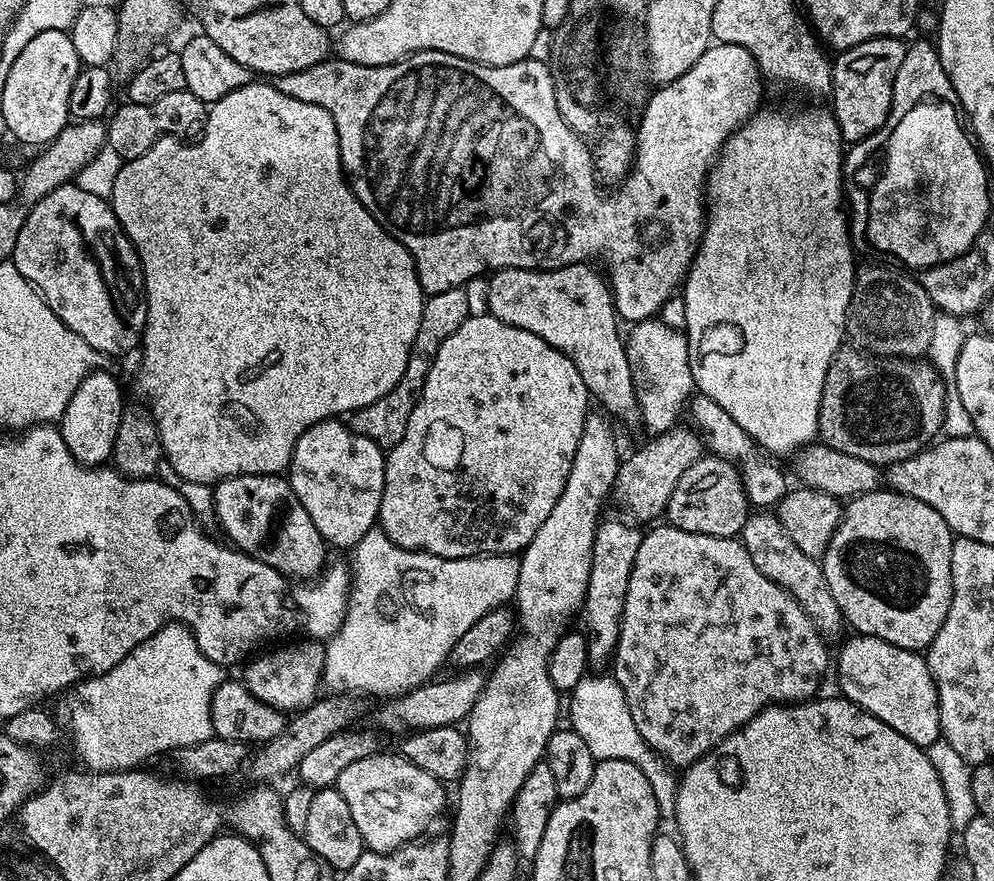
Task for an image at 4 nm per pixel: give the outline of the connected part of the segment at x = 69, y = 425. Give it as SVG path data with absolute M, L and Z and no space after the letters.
M105 370L90 373L76 390L66 406L58 427L66 442L66 450L86 468L104 466L112 459L114 438L118 438L118 426L126 411L120 384Z

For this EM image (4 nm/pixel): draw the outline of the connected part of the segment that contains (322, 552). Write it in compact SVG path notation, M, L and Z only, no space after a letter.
M283 475L231 476L219 480L212 488L212 507L215 519L220 519L229 536L227 539L239 551L258 562L266 562L266 566L278 570L285 578L308 582L324 571L329 545L318 534L318 526L314 526Z

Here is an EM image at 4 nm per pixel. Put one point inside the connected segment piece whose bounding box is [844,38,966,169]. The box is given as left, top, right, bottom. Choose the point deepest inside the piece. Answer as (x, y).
(921, 81)

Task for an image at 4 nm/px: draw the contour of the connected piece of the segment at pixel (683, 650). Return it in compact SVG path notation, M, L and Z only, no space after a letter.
M667 522L649 527L647 531L641 535L638 554L634 554L634 570L630 570L630 586L626 586L626 602L620 615L618 646L612 653L610 675L622 688L622 694L626 694L626 702L630 706L634 726L638 726L638 734L642 734L644 741L659 756L664 757L669 765L683 770L718 747L731 732L740 731L740 727L750 722L750 718L757 716L763 708L773 704L791 706L813 699L821 691L820 683L823 682L824 671L828 668L828 648L824 645L827 644L825 637L816 629L806 610L802 610L800 603L787 590L766 578L766 574L762 574L762 570L754 566L750 554L739 539L694 534L690 530L673 528Z

